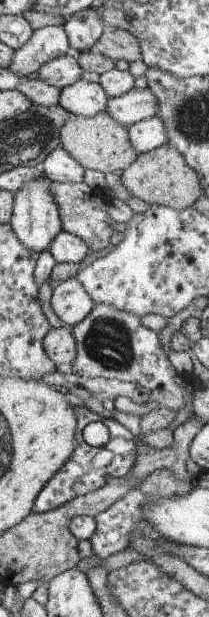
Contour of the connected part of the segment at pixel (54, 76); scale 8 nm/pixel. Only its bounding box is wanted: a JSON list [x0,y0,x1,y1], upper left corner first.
[38,53,83,90]

